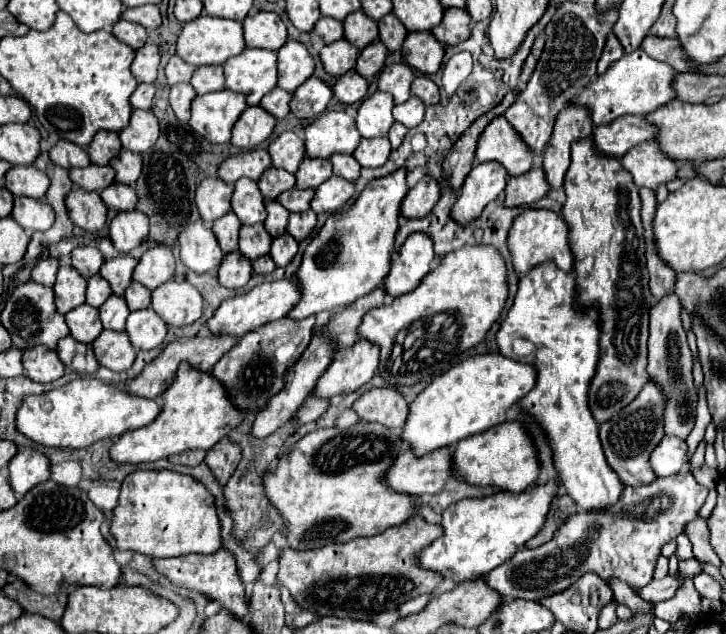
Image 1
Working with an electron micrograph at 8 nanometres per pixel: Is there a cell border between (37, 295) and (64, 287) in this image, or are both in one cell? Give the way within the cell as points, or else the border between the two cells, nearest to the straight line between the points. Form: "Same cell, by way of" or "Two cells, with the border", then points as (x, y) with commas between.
Two cells, with the border (52, 287), (52, 289), (54, 290), (54, 301), (57, 310), (62, 315), (64, 315)

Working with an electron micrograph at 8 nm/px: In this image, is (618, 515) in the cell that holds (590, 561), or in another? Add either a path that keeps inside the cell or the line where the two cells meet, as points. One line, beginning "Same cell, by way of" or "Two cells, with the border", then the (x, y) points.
Same cell, by way of (594, 549)

